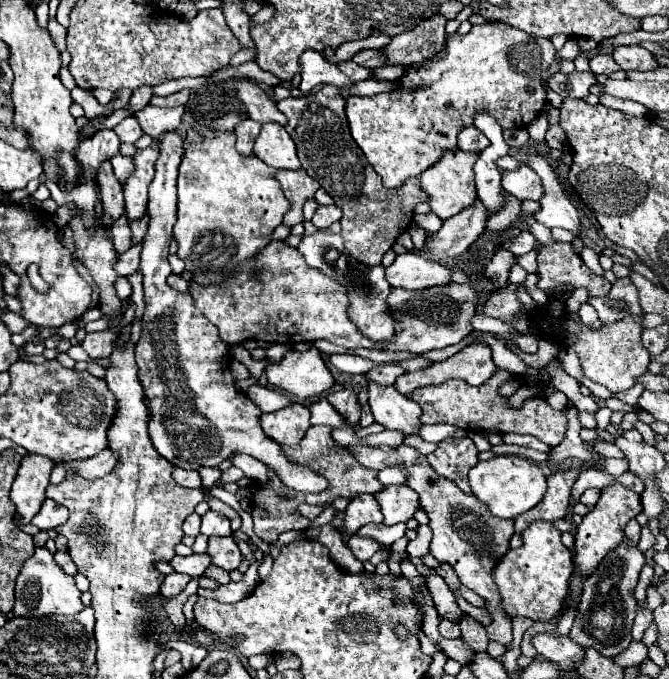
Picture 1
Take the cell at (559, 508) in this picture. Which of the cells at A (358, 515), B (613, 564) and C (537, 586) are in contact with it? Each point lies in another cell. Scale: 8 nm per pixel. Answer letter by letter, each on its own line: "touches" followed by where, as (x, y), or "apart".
A: apart
B: apart
C: touches (535, 521)

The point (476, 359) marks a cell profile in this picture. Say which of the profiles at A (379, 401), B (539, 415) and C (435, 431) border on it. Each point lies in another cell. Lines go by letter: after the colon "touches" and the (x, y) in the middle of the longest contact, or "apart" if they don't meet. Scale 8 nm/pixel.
A: touches (399, 391)
B: touches (455, 378)
C: apart

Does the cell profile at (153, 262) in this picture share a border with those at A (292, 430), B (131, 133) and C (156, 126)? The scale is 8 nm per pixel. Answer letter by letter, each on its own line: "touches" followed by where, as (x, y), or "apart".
A: touches (265, 433)
B: apart
C: touches (168, 132)

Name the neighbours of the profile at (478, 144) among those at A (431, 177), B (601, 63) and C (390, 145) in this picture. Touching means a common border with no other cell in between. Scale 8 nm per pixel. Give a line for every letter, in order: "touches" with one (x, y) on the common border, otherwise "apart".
A: touches (467, 151)
B: apart
C: touches (459, 133)

